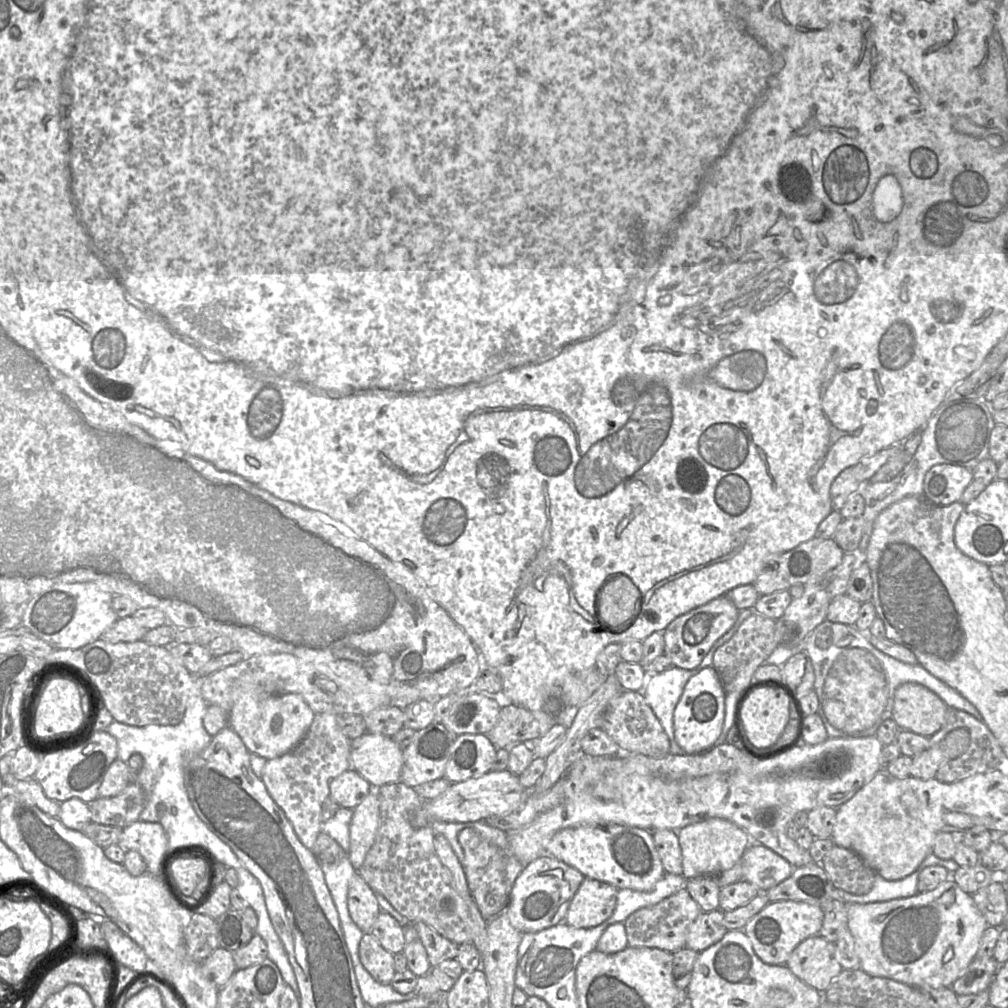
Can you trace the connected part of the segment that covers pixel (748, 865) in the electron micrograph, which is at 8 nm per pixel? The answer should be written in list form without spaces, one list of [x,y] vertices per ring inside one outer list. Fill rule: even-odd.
[[[758,843],[750,844],[742,855],[740,863],[743,869],[743,880],[755,885],[760,892],[766,892],[775,887],[790,877],[794,871],[794,867],[787,860]]]

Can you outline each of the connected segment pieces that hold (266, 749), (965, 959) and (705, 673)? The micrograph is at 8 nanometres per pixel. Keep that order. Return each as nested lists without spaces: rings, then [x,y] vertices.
[[[244,692],[228,713],[228,726],[235,731],[251,754],[267,760],[292,750],[305,736],[315,717],[300,694]]]
[[[951,877],[935,889],[912,897],[868,904],[846,903],[846,906],[848,929],[854,937],[859,968],[870,976],[893,979],[915,988],[951,987],[975,959],[988,927],[972,895],[964,892]]]
[[[713,667],[702,669],[689,679],[673,712],[674,739],[684,754],[699,754],[715,745],[724,722],[725,697]]]

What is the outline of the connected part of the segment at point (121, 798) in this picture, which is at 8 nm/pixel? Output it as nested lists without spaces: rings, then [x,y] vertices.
[[[130,783],[114,797],[98,797],[87,804],[93,823],[124,828],[139,820],[147,804],[147,793],[140,784]]]

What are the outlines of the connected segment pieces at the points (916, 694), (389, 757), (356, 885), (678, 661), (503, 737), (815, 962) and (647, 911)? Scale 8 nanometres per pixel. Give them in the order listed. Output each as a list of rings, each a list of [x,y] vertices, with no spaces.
[[[907,682],[894,694],[892,718],[899,729],[921,736],[932,736],[944,725],[947,705],[925,686]]]
[[[366,732],[351,740],[350,761],[375,789],[401,780],[403,749],[392,737]]]
[[[359,871],[355,872],[350,881],[348,909],[352,920],[363,933],[370,933],[381,909],[376,893],[360,876]]]
[[[724,595],[675,618],[663,631],[663,655],[671,660],[673,667],[685,670],[696,668],[714,643],[733,627],[738,614],[739,610]]]
[[[508,704],[502,707],[498,721],[488,737],[496,748],[509,751],[515,744],[539,739],[556,724],[568,729],[574,720],[575,710],[562,708],[558,717],[554,718],[550,711],[530,711],[522,706]]]
[[[815,935],[802,941],[791,953],[785,964],[799,979],[807,985],[815,988],[822,994],[843,970],[836,959],[835,943],[827,941],[825,938]]]
[[[686,888],[631,914],[624,922],[629,947],[658,948],[675,952],[686,947],[690,925],[703,913]]]

